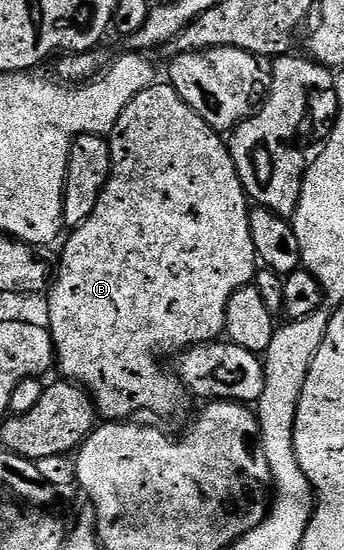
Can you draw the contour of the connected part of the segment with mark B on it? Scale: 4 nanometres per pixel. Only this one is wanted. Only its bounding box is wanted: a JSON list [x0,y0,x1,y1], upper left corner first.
[47,81,259,421]

